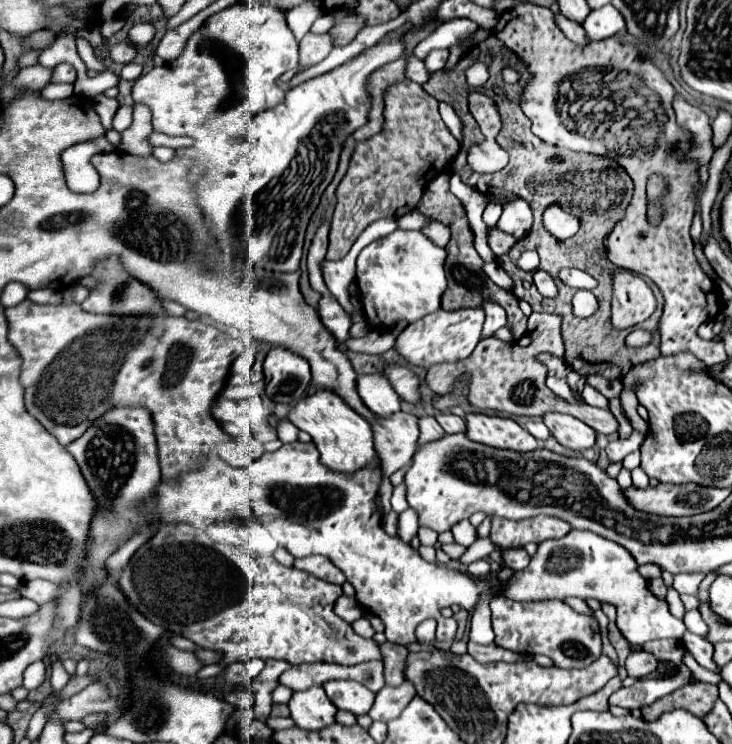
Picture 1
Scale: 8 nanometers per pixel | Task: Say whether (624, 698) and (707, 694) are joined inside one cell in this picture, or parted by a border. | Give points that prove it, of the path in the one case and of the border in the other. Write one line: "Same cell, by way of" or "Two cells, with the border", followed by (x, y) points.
Two cells, with the border (641, 709), (651, 705), (651, 703), (654, 703), (662, 696), (671, 694), (673, 691), (679, 690), (688, 684)

